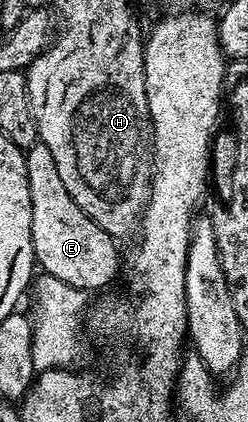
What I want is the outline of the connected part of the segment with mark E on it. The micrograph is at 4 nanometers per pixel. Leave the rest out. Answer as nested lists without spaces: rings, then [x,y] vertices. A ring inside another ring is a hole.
[[[42,143],[25,149],[26,189],[32,198],[32,250],[37,267],[52,278],[60,278],[73,288],[93,293],[93,288],[106,288],[120,274],[120,252],[114,237],[101,229],[72,200],[60,179],[60,170],[52,159],[52,150]]]

